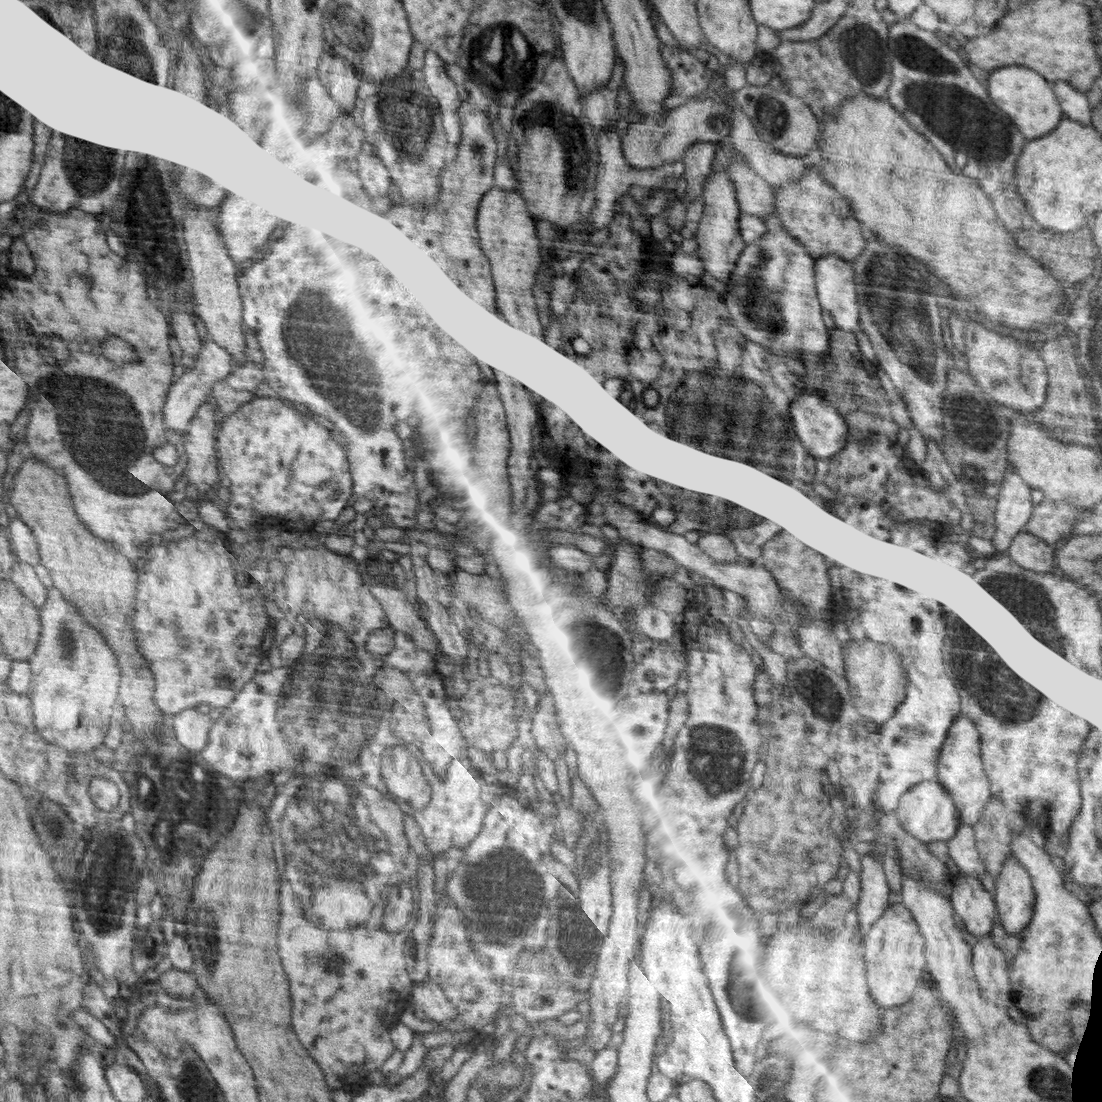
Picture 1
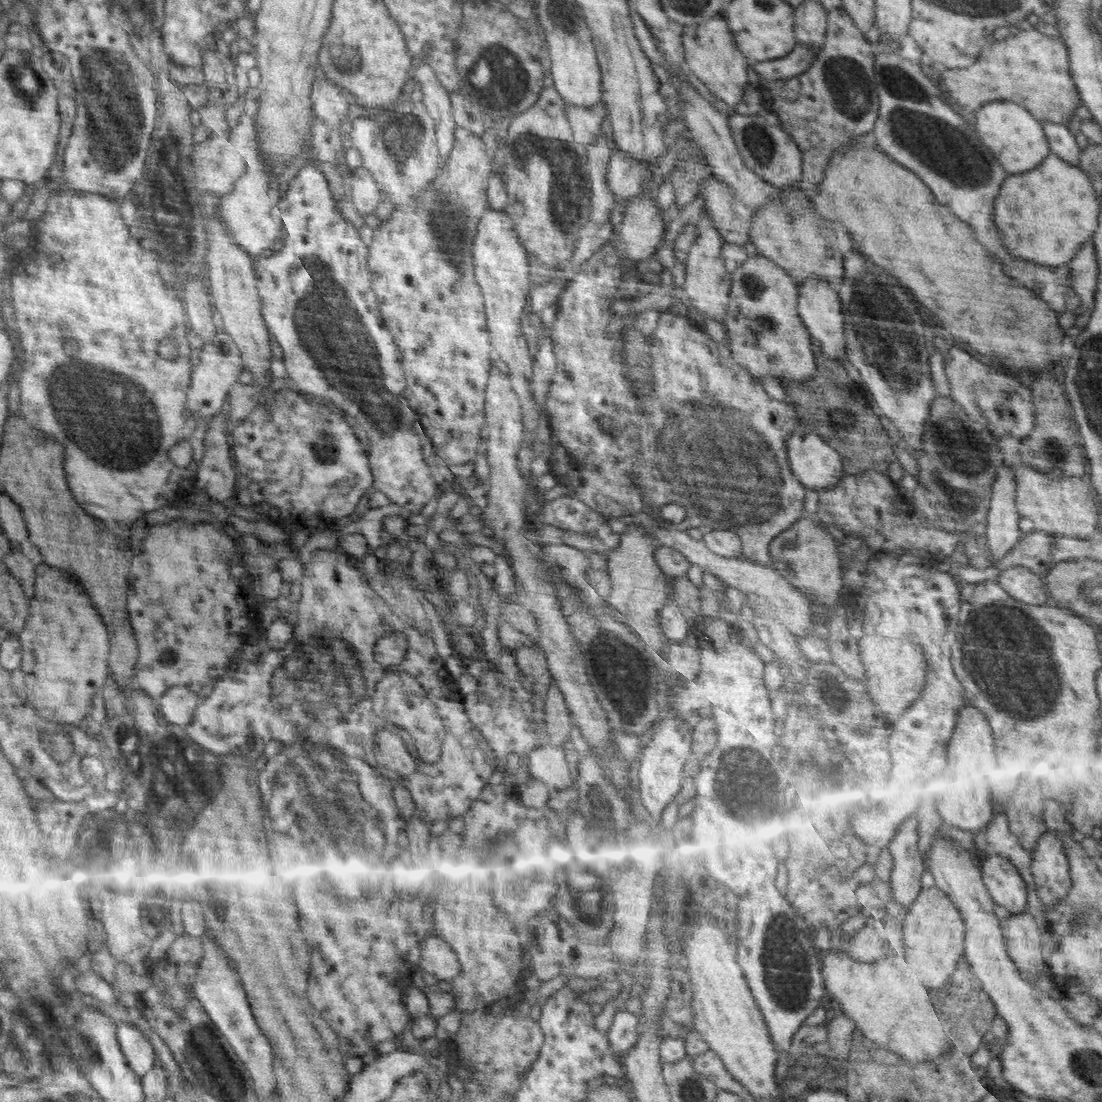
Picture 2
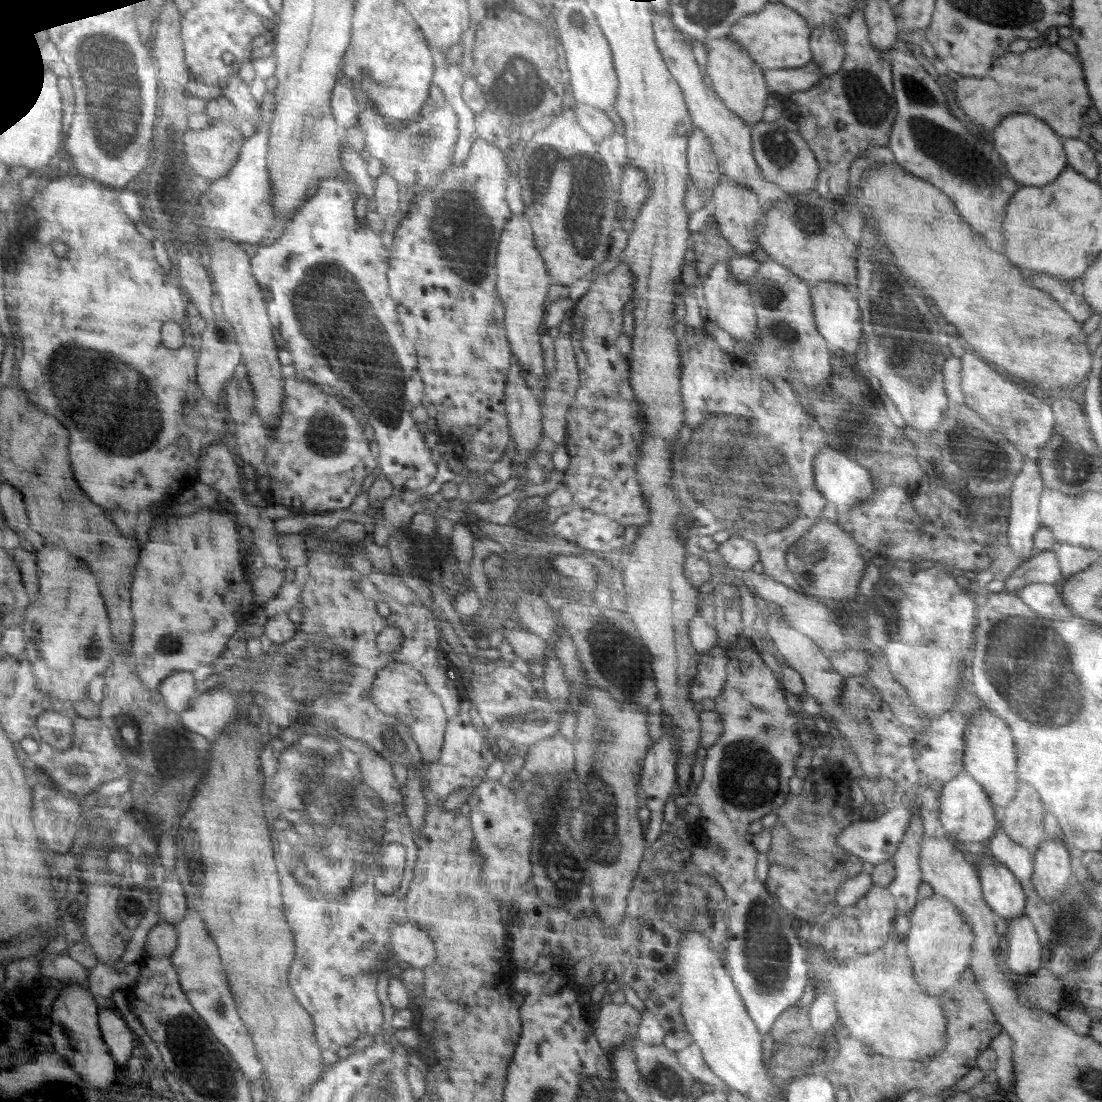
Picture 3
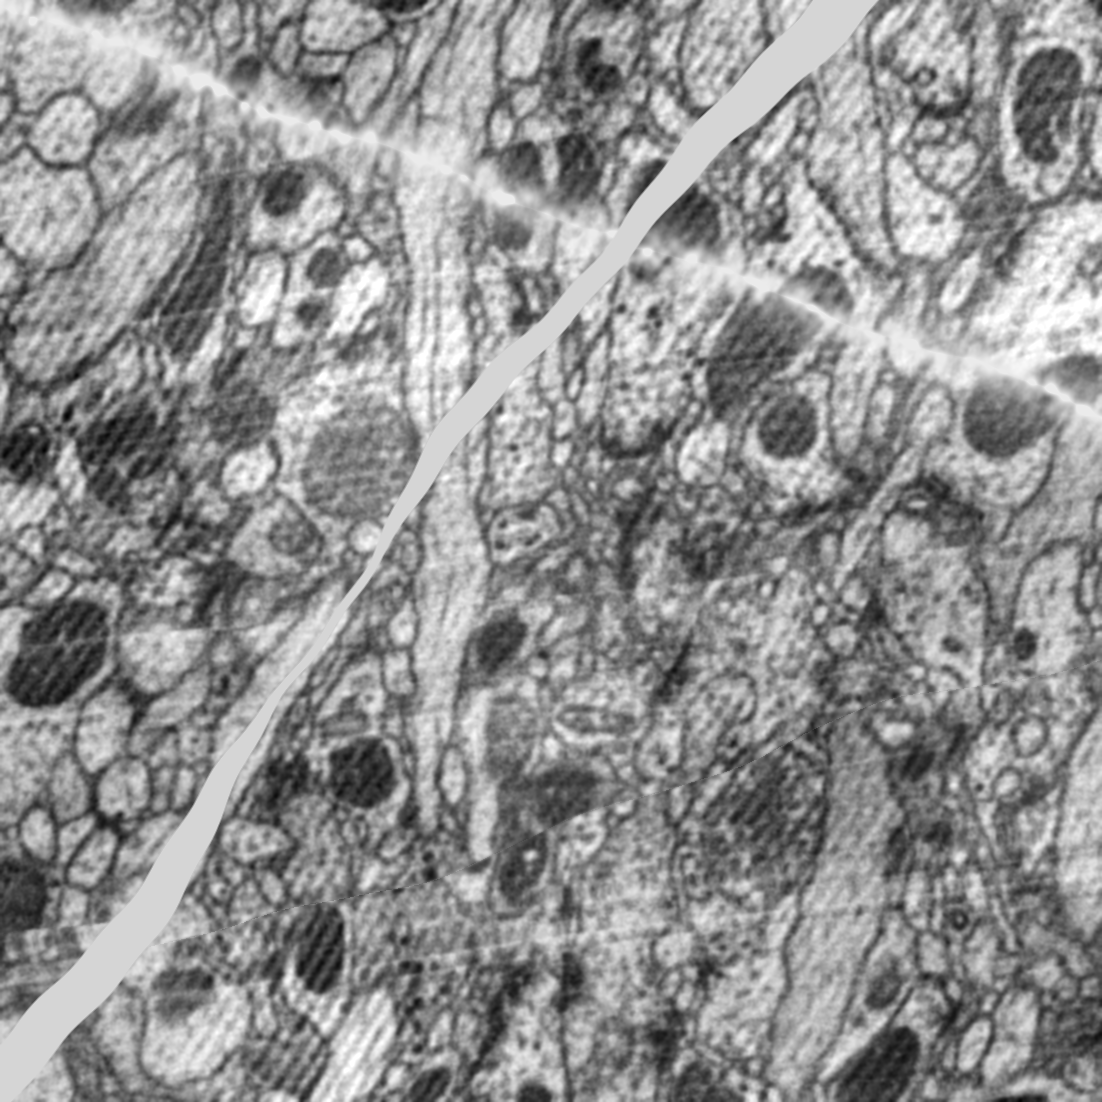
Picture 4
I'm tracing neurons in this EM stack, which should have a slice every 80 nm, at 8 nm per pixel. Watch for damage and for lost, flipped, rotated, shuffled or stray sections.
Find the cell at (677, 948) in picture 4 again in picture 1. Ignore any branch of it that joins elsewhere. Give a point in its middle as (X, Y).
(427, 997)

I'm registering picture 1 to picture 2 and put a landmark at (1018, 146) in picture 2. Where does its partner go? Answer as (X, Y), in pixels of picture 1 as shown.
(1031, 114)

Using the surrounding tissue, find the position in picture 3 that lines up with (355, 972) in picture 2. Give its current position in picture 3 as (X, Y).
(336, 962)

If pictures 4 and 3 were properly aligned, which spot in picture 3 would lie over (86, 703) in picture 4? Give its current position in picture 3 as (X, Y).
(1007, 723)

